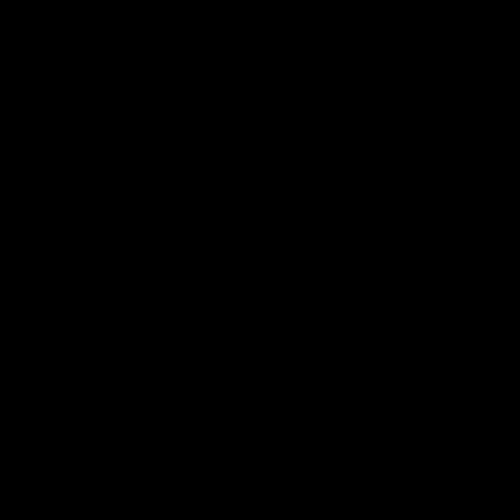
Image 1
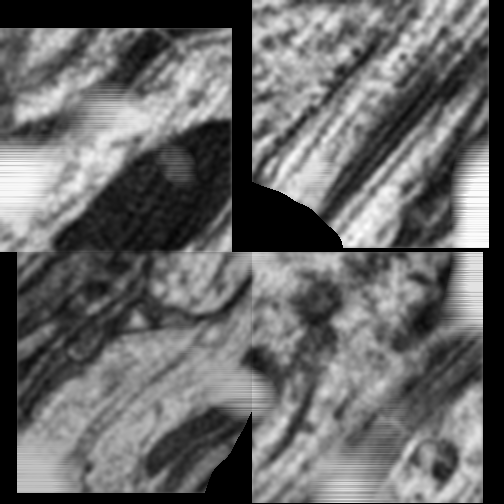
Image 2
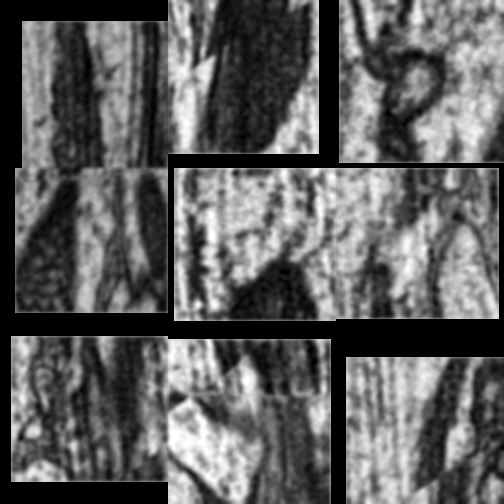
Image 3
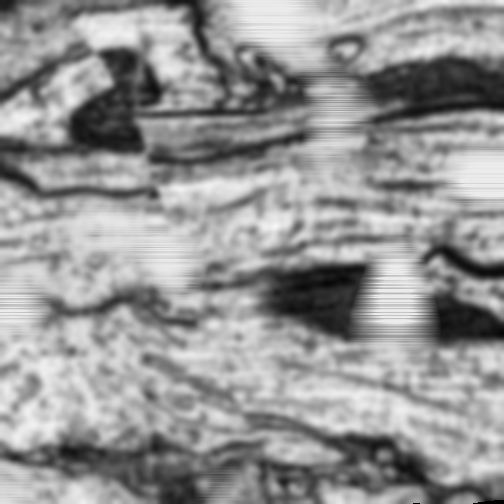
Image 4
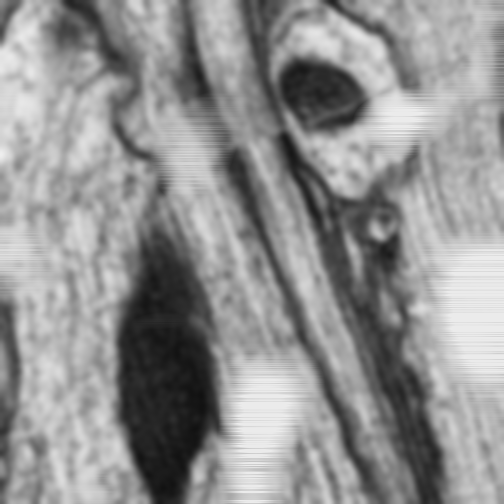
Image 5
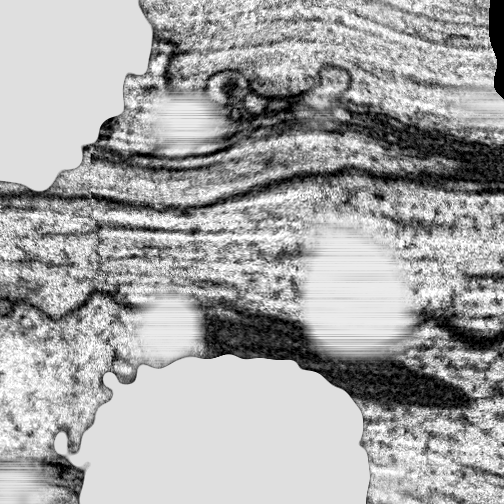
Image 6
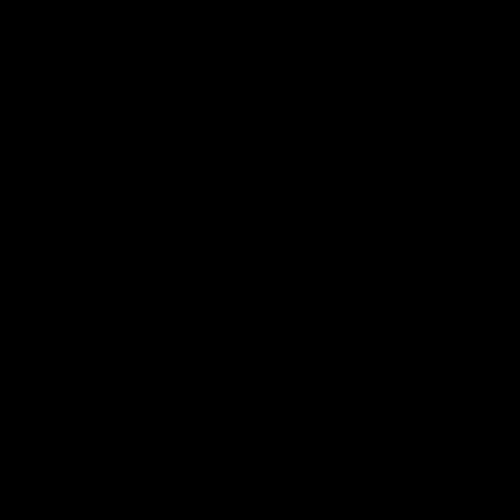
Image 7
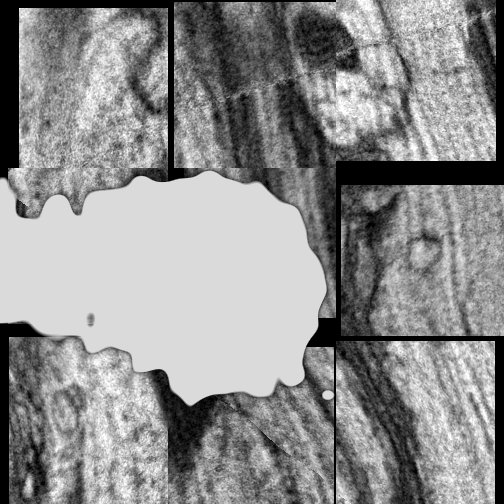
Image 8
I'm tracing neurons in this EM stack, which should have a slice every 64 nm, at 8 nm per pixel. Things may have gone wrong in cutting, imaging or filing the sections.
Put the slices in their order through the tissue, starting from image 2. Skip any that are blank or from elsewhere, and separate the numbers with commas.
2, 3, 8, 5, 6, 4

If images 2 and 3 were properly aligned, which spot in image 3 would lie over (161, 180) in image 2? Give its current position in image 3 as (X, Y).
(275, 72)

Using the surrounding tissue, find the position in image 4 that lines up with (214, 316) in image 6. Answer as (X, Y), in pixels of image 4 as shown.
(259, 280)

